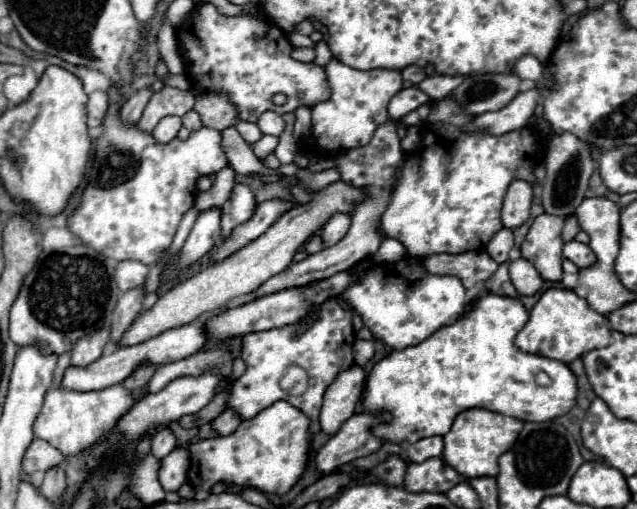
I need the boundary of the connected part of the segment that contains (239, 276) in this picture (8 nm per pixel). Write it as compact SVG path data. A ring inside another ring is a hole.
M333 182L327 188L319 190L315 198L305 206L295 206L289 212L285 212L265 234L261 234L257 240L249 242L229 258L215 262L207 266L205 270L197 272L195 276L177 282L171 290L167 290L149 310L143 310L137 314L133 324L125 330L125 334L119 338L117 348L135 346L141 342L147 342L149 338L155 338L171 328L179 328L185 324L195 322L197 318L203 318L207 314L213 314L215 310L225 308L231 302L237 302L241 296L247 296L255 292L265 280L271 276L283 272L293 262L293 254L301 248L301 244L315 234L321 224L329 218L329 212L353 212L353 204L359 202L365 196L365 192L357 188L349 188L345 182Z

